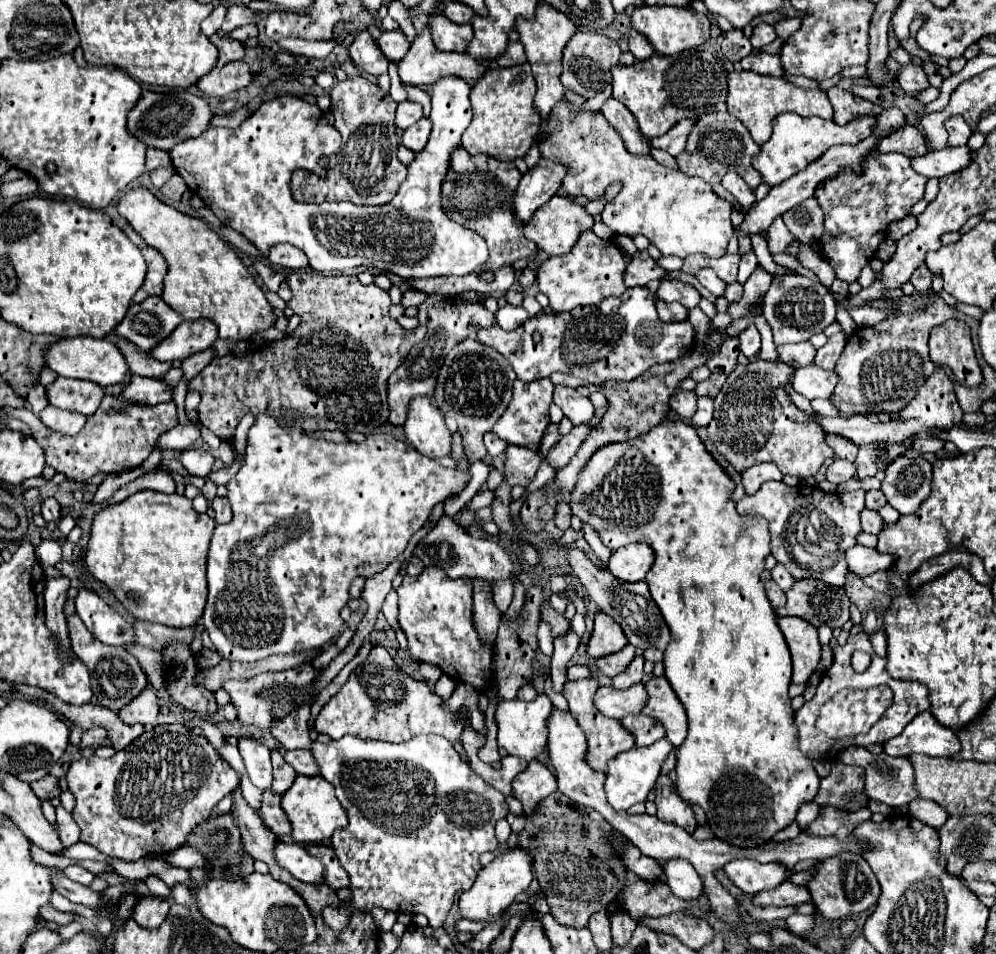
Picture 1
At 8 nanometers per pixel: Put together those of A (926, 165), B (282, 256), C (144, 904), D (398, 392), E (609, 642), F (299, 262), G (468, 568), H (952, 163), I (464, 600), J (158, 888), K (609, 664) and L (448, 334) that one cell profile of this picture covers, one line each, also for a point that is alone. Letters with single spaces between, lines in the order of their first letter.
A H
B F
C
D L
E
G
I
J
K

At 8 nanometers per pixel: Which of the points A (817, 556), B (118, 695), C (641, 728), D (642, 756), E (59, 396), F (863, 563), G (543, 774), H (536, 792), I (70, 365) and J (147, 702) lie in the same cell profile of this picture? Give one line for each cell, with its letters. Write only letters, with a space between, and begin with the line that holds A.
A
B
C
D
E
F
G H
I
J

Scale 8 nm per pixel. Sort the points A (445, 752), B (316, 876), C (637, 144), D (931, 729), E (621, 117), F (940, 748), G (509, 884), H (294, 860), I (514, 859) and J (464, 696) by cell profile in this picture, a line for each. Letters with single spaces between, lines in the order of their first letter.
A
B H
C E
D F
G I
J

